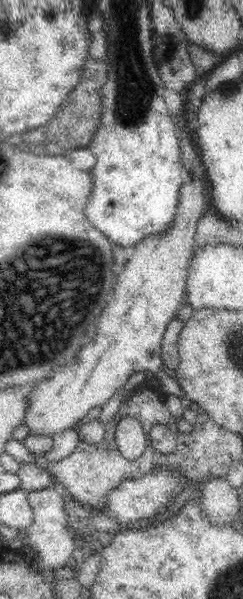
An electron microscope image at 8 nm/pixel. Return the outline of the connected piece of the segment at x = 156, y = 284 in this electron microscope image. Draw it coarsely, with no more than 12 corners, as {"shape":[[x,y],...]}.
{"shape":[[202,179],[184,180],[172,228],[117,275],[97,336],[26,389],[28,435],[72,430],[142,371],[164,374],[185,294]]}

